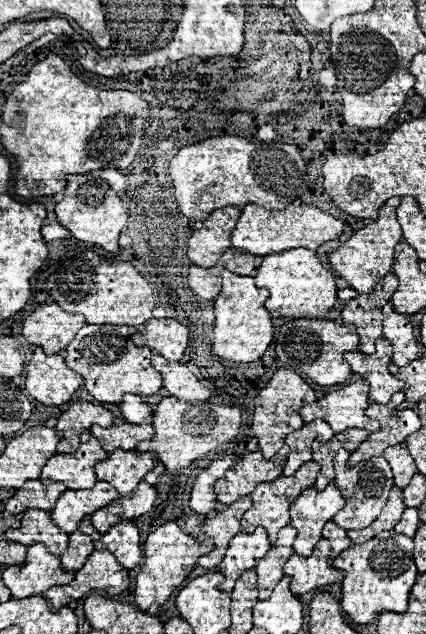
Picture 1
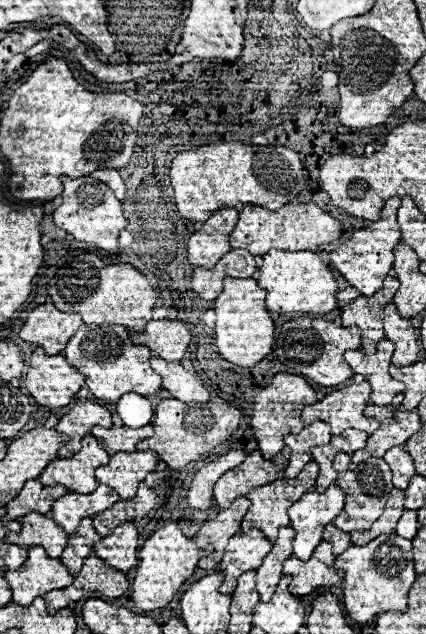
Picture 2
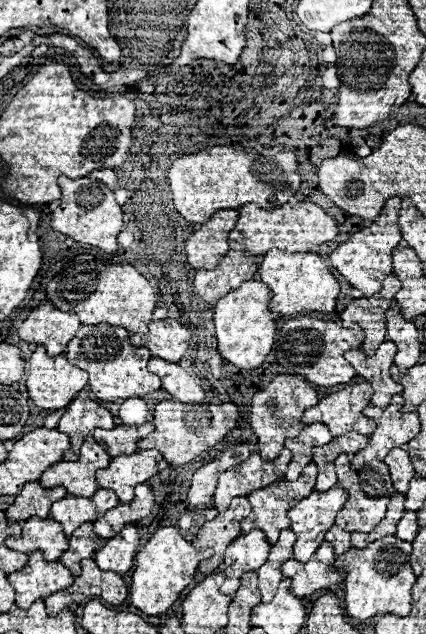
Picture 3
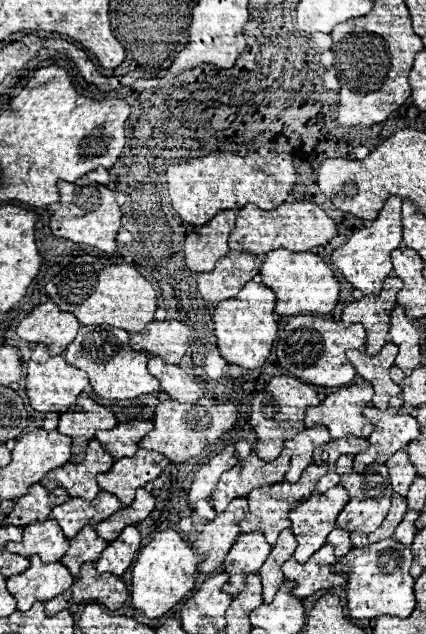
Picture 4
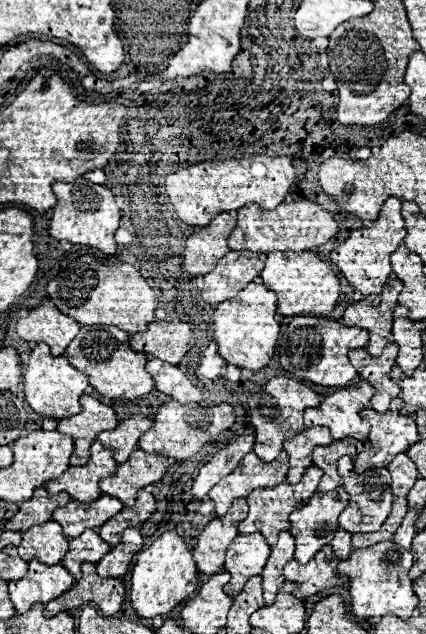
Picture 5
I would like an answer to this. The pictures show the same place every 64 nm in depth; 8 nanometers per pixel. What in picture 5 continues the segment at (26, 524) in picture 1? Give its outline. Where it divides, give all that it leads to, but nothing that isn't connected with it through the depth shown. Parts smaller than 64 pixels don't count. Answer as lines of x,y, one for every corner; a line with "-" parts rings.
46,522
44,526
34,526
24,532
20,546
8,546
4,552
10,556
20,556
22,560
40,560
42,564
54,566
68,552
68,540
62,534
60,524

